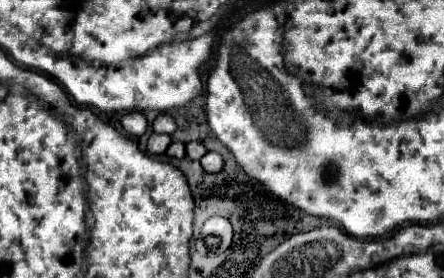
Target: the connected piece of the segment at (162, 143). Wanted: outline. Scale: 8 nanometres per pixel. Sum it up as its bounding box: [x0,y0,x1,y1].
[146,134,170,154]

